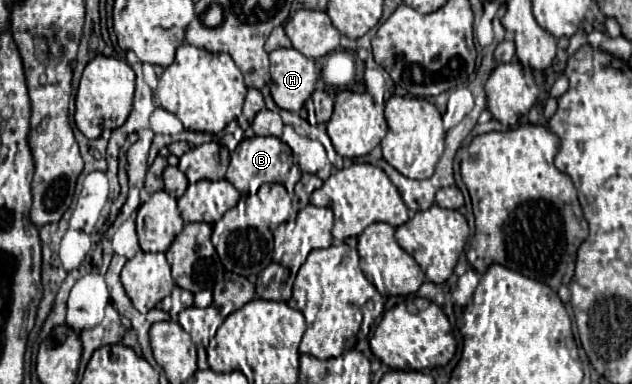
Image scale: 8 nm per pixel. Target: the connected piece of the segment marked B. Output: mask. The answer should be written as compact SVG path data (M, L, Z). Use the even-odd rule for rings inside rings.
M253 137L253 139L243 139L237 149L231 153L231 165L227 169L227 181L235 185L235 189L241 193L241 195L254 195L258 192L263 183L284 183L287 195L292 196L291 208L289 213L291 214L284 221L289 219L295 220L299 212L298 197L295 193L290 194L288 192L294 192L295 185L301 179L302 172L298 165L293 164L293 153L289 151L289 145L283 143L281 139L277 137Z

